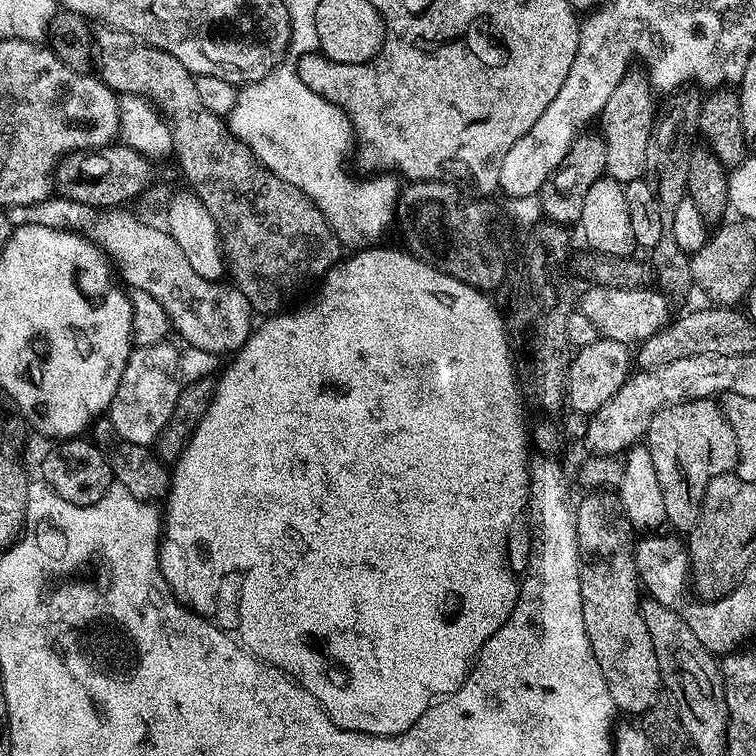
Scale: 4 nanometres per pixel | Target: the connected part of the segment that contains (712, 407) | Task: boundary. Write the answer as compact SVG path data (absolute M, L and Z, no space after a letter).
M715 399L691 400L651 414L646 443L650 458L654 458L654 470L658 470L658 486L662 486L665 521L687 534L698 522L706 486L714 477L731 473L736 467L733 431Z

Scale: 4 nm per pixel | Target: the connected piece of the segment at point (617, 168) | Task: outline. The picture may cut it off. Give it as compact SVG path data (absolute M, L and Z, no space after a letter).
M651 87L632 88L629 92L613 91L610 102L606 102L599 124L604 126L602 135L606 146L605 173L619 184L626 185L645 175L646 146L652 136L654 127L654 111L652 112Z

